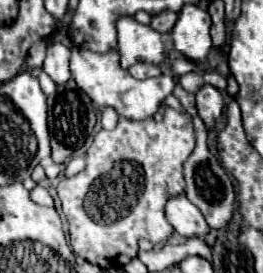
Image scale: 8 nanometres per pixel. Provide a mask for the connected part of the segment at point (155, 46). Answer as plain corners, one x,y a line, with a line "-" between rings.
121,17
117,21
119,33
119,53
121,67
127,69
139,61
149,61
153,65
163,65
167,55
161,41
161,35
149,25
137,23
133,17

